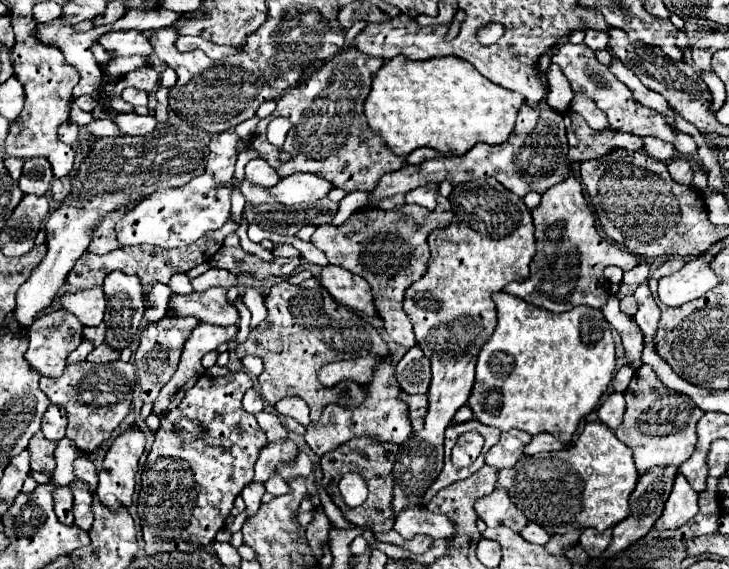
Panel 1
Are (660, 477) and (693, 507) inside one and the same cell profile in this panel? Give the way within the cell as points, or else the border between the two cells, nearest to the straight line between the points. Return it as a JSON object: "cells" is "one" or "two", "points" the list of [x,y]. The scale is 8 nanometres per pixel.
{"cells":"two","points":[[654,529],[655,522],[659,520],[661,514],[663,513],[666,501],[669,499],[671,490],[673,489],[673,484],[676,475],[679,473]]}

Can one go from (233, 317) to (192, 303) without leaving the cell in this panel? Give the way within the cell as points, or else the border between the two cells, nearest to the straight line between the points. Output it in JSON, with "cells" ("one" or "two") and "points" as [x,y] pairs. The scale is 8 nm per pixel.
{"cells":"one","points":[[193,305]]}

